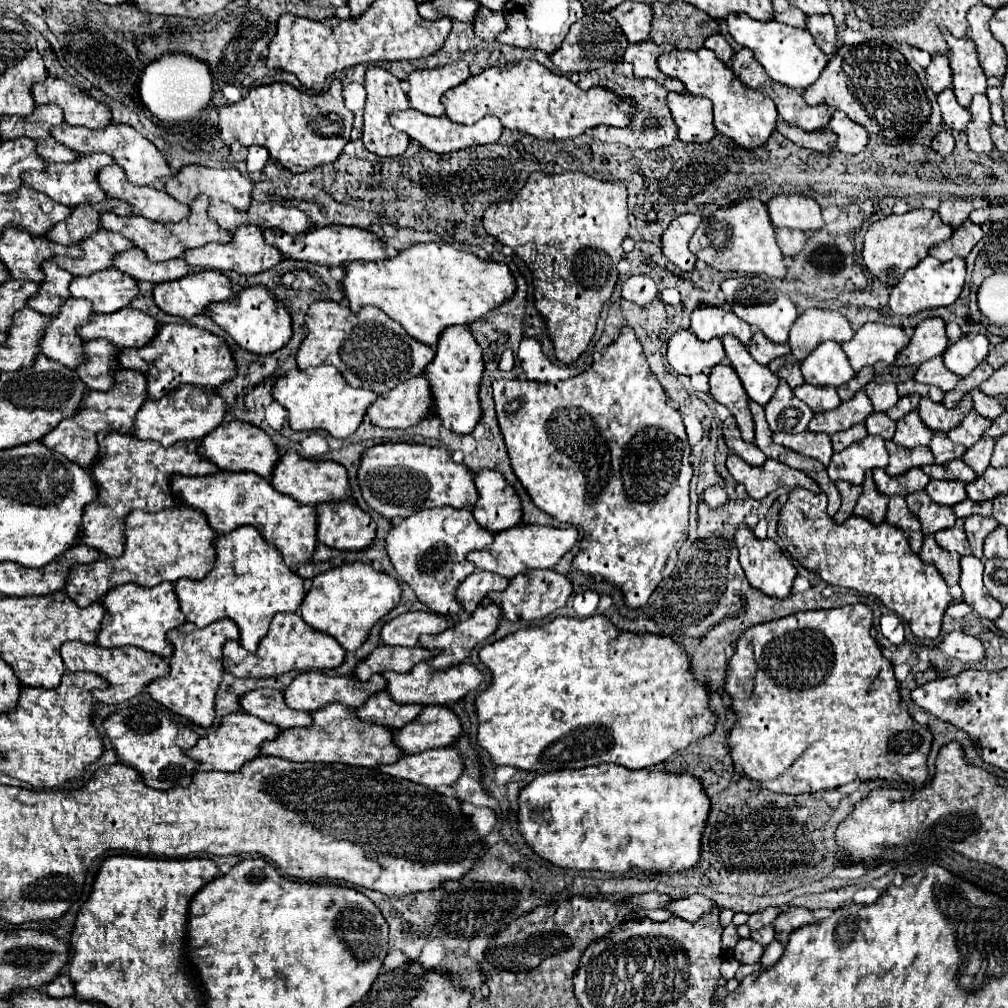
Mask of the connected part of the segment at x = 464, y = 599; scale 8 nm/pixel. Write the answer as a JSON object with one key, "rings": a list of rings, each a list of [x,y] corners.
{"rings":[[[478,570],[462,582],[462,586],[458,588],[458,600],[462,602],[462,608],[468,614],[472,614],[478,608],[478,604],[486,598],[488,592],[502,590],[508,586],[508,582],[510,582],[508,578],[504,578],[496,572],[480,572]]]}

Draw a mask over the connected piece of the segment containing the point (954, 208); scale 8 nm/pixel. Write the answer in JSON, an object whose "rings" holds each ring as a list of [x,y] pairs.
{"rings":[[[944,200],[940,202],[938,216],[952,228],[958,228],[972,210],[988,206],[986,200]]]}

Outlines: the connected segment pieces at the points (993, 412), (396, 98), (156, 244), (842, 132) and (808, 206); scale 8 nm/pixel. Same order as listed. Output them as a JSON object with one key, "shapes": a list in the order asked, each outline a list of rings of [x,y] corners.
{"shapes":[[[[974,388],[974,392],[970,392],[970,394],[972,394],[972,400],[974,400],[974,410],[980,416],[986,416],[986,418],[994,420],[994,418],[998,418],[1004,412],[1006,396],[986,396],[978,388]]],[[[368,66],[366,70],[366,80],[364,80],[364,88],[368,92],[366,96],[366,106],[364,106],[364,146],[376,154],[376,156],[382,156],[382,158],[394,158],[394,156],[400,156],[406,148],[408,148],[408,142],[410,138],[398,130],[392,128],[390,120],[388,120],[388,114],[390,112],[396,112],[396,110],[408,110],[410,104],[408,104],[408,98],[400,86],[400,80],[390,74],[388,70],[384,68],[378,68],[378,66]]],[[[198,196],[194,200],[194,204],[192,204],[192,214],[188,218],[184,218],[182,222],[178,222],[178,224],[154,222],[154,220],[146,220],[144,216],[120,218],[120,216],[116,216],[112,212],[106,212],[104,216],[100,216],[100,224],[102,224],[104,230],[120,232],[128,240],[132,240],[140,250],[144,250],[148,254],[150,262],[164,262],[164,260],[180,258],[186,250],[202,248],[208,242],[226,244],[226,242],[232,240],[232,232],[226,232],[224,228],[218,228],[218,224],[214,224],[214,220],[210,220],[210,216],[206,216],[206,208],[208,206],[210,206],[210,198],[208,196]]],[[[834,110],[828,128],[838,136],[836,148],[844,154],[858,154],[864,150],[868,142],[868,132],[862,126],[858,126],[856,122],[852,122],[850,118],[846,118],[844,112]]],[[[804,194],[774,196],[766,202],[766,208],[774,228],[820,230],[824,226],[818,202]]]]}

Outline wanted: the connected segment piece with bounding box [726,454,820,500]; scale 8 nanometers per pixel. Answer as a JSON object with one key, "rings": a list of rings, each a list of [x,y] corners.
{"rings":[[[732,454],[726,460],[726,468],[734,476],[734,480],[746,486],[748,494],[756,500],[764,498],[766,494],[774,492],[778,486],[792,486],[792,488],[806,488],[812,492],[820,492],[818,484],[806,476],[802,470],[794,470],[774,458],[768,458],[762,466],[750,466],[740,456]]]}

